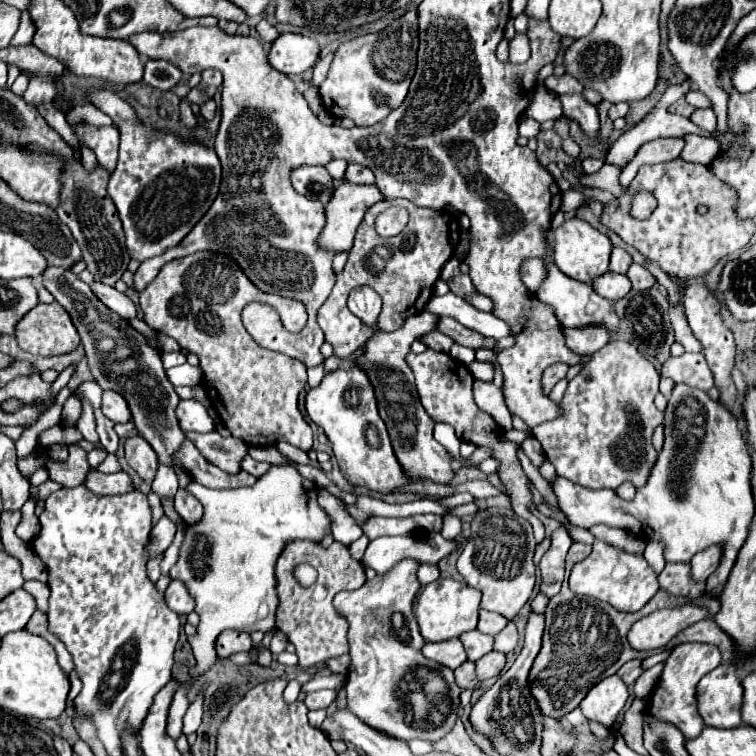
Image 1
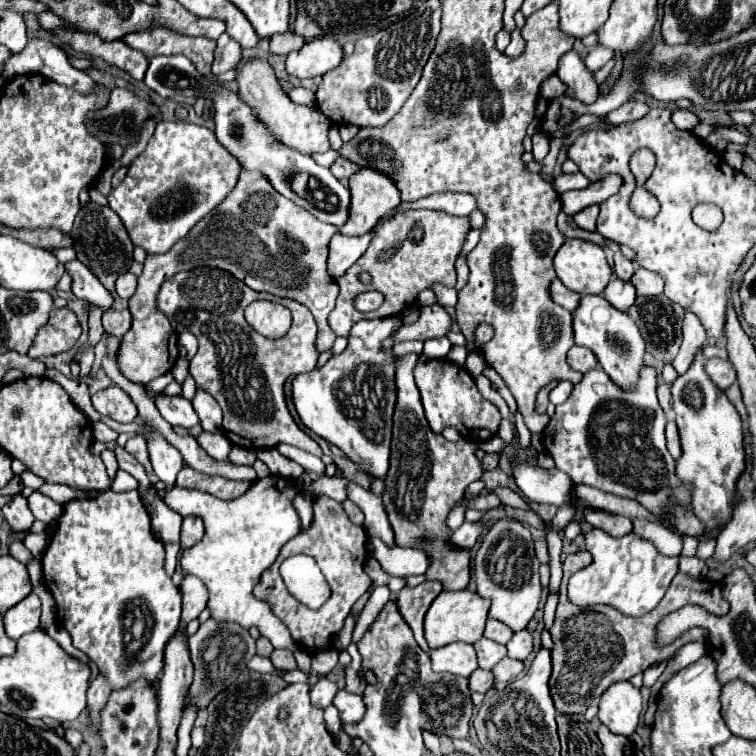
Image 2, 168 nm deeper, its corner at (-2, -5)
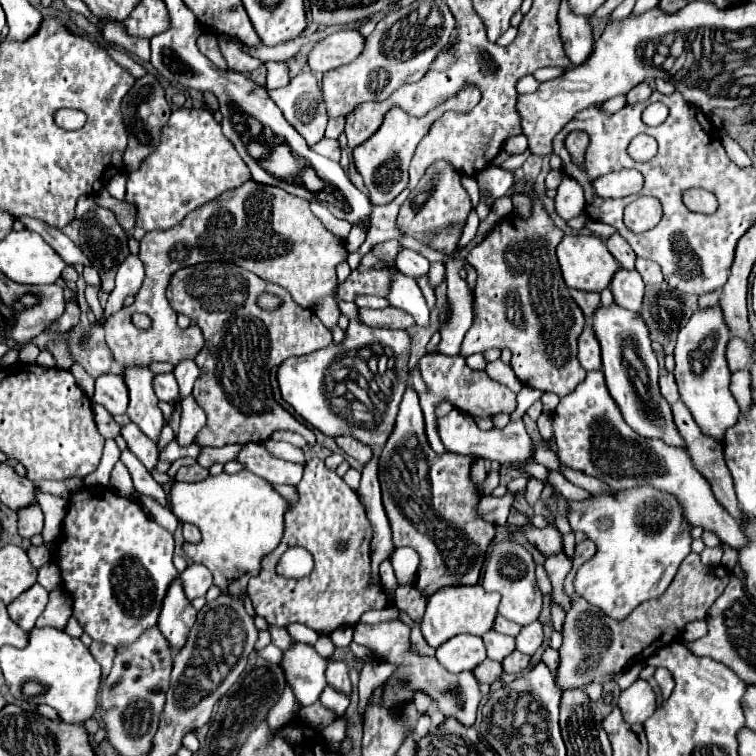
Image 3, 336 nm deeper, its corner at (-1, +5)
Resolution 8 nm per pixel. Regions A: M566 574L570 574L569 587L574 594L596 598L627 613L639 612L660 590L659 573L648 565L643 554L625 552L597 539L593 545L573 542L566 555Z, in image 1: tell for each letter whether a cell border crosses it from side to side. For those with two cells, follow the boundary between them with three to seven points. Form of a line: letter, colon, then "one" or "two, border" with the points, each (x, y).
A: two, border (593, 545), (587, 556), (571, 568), (570, 574)

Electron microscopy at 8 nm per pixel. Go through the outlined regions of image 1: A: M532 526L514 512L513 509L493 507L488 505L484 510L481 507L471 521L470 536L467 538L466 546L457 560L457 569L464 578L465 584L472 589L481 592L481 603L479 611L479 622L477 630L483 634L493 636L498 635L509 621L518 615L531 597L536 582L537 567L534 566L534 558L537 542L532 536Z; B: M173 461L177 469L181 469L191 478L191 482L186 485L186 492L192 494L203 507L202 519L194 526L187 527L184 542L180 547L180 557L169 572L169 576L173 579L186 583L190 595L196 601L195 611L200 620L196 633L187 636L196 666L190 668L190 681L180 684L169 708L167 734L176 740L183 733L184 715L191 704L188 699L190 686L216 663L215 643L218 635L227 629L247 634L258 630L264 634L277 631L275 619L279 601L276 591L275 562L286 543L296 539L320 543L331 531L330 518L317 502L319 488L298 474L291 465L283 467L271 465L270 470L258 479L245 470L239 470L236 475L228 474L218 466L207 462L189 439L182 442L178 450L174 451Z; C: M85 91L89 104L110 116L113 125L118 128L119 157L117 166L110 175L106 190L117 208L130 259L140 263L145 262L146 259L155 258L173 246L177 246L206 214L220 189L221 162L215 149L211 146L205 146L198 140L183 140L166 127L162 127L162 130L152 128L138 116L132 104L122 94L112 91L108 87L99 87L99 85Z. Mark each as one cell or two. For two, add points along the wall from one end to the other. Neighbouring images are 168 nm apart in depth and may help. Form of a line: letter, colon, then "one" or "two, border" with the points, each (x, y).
A: two, border (481, 609), (499, 613), (509, 620)
B: two, border (257, 479), (248, 486), (220, 489), (207, 487), (196, 481), (191, 481)
C: one

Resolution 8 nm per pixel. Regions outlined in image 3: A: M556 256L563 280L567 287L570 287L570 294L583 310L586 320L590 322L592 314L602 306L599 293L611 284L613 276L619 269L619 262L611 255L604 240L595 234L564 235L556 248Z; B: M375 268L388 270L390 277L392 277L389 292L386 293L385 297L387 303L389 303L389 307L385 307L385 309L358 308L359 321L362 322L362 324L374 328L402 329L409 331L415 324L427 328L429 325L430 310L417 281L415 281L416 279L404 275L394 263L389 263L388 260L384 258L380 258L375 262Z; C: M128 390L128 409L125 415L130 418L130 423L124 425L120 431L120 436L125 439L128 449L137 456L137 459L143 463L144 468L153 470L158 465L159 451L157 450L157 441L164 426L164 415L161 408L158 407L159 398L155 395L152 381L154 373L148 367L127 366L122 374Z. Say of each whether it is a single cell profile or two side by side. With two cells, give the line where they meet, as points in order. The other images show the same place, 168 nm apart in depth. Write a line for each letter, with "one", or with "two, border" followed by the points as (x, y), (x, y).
A: two, border (570, 289), (596, 291), (598, 293)
B: two, border (389, 307), (401, 308), (408, 312), (416, 323)
C: two, border (131, 422), (144, 433), (156, 442)

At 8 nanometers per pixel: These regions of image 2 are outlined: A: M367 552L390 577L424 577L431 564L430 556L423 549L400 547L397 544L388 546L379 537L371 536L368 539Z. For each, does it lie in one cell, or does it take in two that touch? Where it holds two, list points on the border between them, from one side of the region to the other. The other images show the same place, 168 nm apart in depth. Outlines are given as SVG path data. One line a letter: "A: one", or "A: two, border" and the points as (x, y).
A: one

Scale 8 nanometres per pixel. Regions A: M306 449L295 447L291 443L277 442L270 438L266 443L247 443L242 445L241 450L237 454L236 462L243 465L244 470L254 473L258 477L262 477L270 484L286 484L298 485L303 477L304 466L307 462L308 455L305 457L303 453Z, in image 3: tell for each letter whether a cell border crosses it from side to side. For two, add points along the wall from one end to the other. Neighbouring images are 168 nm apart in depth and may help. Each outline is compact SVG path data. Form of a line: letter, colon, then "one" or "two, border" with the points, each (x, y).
A: two, border (264, 443), (276, 456), (304, 465)

